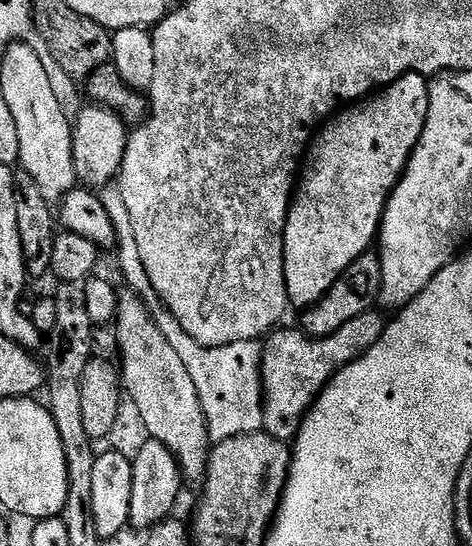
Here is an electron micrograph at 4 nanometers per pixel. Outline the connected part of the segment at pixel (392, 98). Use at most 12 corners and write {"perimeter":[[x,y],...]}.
{"perimeter":[[403,74],[312,137],[285,227],[294,309],[374,247],[423,134]]}

